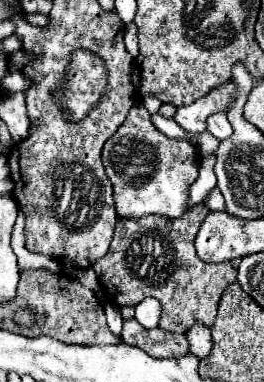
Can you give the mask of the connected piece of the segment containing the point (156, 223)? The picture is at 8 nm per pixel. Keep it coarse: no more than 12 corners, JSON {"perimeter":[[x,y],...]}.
{"perimeter":[[199,204],[117,220],[91,266],[117,306],[161,302],[159,328],[211,328],[231,262],[197,258]]}

